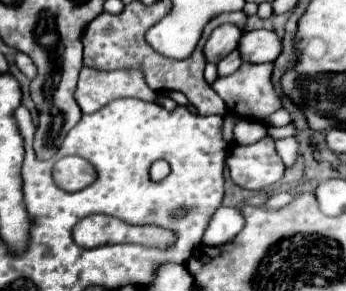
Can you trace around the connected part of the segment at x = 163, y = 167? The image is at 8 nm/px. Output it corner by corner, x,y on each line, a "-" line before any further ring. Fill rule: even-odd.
156,161
156,163
152,165
152,169
150,169
150,177
152,177
154,181
160,181
160,179
164,179
170,171
171,168
167,161

